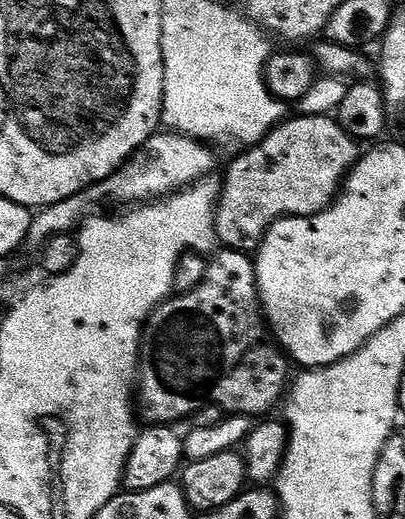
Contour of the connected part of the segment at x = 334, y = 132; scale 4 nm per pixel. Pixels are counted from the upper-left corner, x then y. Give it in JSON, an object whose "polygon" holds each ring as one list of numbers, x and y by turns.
{"polygon":[[293,116,281,121,258,144,245,148,241,157,233,159,228,174,223,174,222,188,216,202,216,240,223,248,255,251,260,247,264,232,280,218,313,217,325,208,326,201,340,191,344,178,360,160,361,146,340,126,335,116]]}

